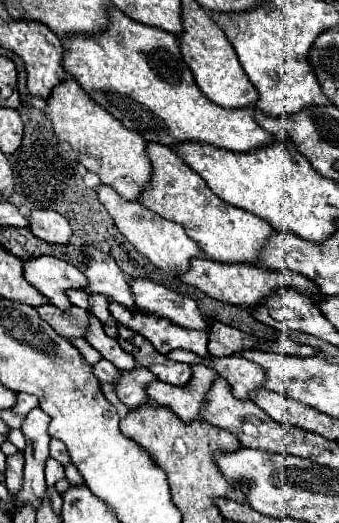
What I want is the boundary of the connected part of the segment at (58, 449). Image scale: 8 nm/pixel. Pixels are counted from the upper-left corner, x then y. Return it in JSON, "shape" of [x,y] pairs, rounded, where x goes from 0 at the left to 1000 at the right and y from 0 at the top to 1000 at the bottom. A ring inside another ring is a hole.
{"shape":[[[153,839],[147,847],[147,874],[159,874],[171,885],[183,885],[189,893],[206,885],[206,874],[201,874],[201,862],[195,862],[195,851],[171,839]]]}

